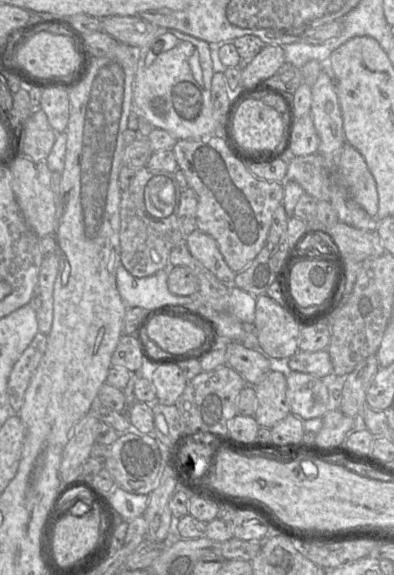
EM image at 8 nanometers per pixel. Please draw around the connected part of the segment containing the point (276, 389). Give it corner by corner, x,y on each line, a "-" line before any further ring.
271,370
254,388
257,397
254,418
260,427
271,429
291,413
285,372

